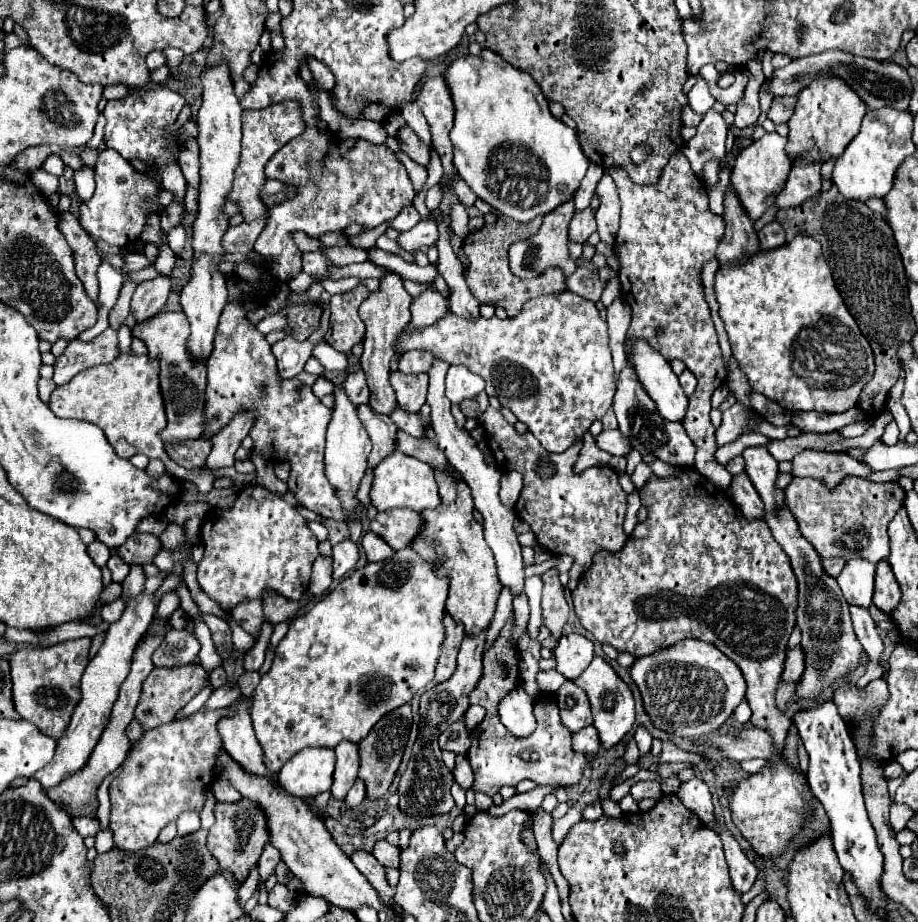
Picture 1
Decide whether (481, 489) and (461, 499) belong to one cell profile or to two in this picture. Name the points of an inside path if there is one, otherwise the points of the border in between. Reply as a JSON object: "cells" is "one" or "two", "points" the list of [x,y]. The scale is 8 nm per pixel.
{"cells":"two","points":[[461,478],[464,481],[466,481],[467,486],[471,489],[475,510]]}

